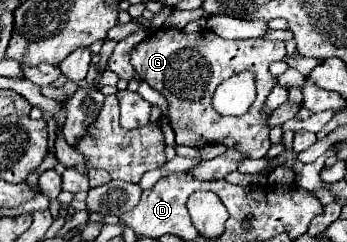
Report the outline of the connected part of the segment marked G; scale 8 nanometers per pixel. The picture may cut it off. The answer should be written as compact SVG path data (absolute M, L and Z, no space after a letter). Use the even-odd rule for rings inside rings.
M158 29L152 35L156 37L144 39L134 47L130 63L136 73L168 101L166 119L176 133L176 143L188 147L202 147L202 143L224 145L234 147L248 159L262 159L270 149L270 141L266 133L266 117L260 115L260 109L276 85L276 79L268 71L270 63L286 57L284 41L222 39L208 29L198 33L186 33L182 29ZM242 71L252 71L256 75L256 101L248 109L248 115L240 117L240 127L236 127L236 117L222 117L214 111L212 95L222 81ZM188 123L194 125L186 131Z

